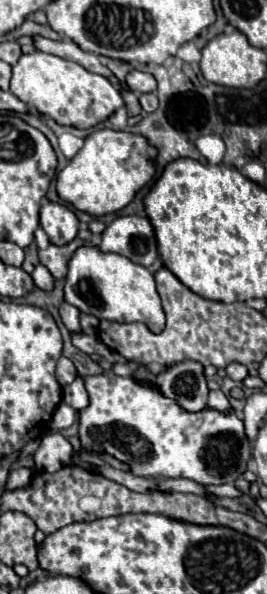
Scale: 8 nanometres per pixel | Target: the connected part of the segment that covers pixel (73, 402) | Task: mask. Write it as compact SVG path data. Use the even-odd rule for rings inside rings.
M76 378L72 384L64 386L64 402L78 412L88 406L88 392L84 388L82 378Z

